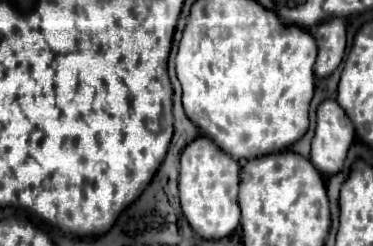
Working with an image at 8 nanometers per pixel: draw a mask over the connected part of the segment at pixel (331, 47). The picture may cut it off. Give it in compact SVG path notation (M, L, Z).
M328 19L312 29L312 37L318 43L318 59L314 73L318 79L330 77L344 59L346 51L346 25L344 19Z

